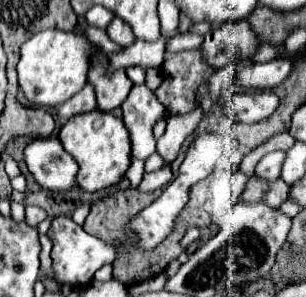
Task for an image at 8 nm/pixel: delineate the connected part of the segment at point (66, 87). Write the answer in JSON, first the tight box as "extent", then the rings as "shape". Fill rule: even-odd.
{"extent":[17,29,93,107],"shape":[[[45,29],[33,35],[29,41],[25,41],[25,45],[21,47],[21,59],[17,63],[19,87],[33,105],[45,105],[45,107],[61,105],[87,83],[91,53],[93,47],[85,37],[81,37],[81,33]]]}

